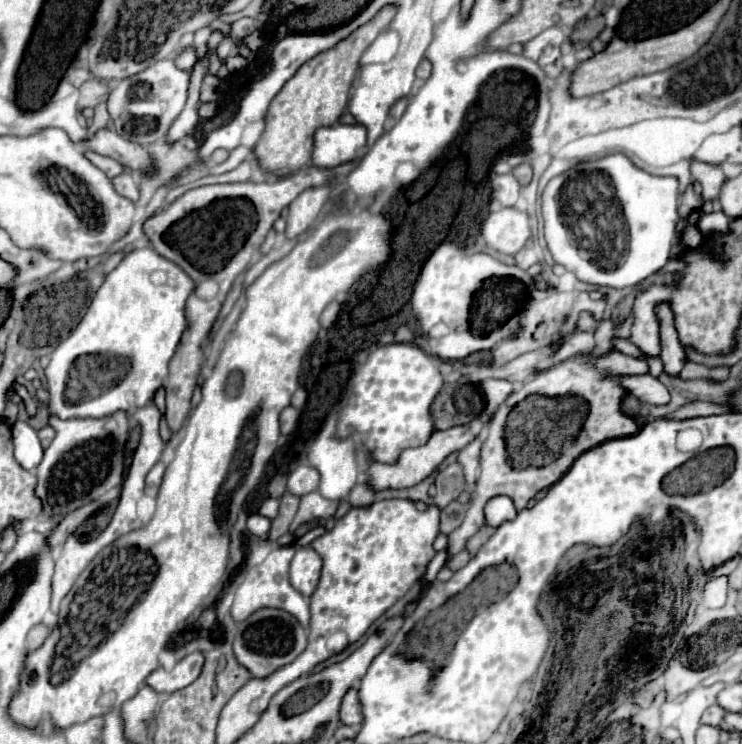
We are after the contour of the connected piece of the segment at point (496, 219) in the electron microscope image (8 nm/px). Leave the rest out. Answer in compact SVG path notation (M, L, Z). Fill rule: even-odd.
M502 208L488 214L482 224L482 238L490 248L502 254L516 254L530 238L528 214L516 208Z

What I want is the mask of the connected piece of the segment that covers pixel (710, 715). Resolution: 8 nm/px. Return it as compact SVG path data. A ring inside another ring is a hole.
M716 704L716 706L710 706L710 708L704 712L704 716L702 716L702 724L718 726L724 714L726 714L726 710L724 710L722 706L718 706L718 704Z

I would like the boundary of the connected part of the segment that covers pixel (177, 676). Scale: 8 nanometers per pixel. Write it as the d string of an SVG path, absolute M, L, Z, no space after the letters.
M192 652L186 658L182 658L172 670L164 670L164 668L154 670L146 678L146 684L156 692L176 692L198 678L202 664L204 664L202 652Z

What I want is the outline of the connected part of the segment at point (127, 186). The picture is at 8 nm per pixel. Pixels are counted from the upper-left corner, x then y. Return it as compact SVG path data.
M128 172L118 174L116 178L112 178L112 184L120 196L126 196L128 200L138 200L138 184L132 178L132 174L128 174Z

